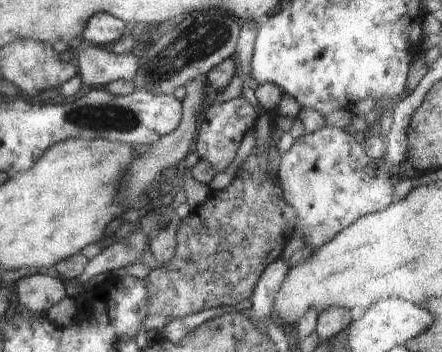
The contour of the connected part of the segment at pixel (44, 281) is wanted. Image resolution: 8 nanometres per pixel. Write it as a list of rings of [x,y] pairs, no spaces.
[[[53,273],[32,274],[16,286],[21,306],[31,313],[48,313],[55,304],[68,296],[66,281]]]

